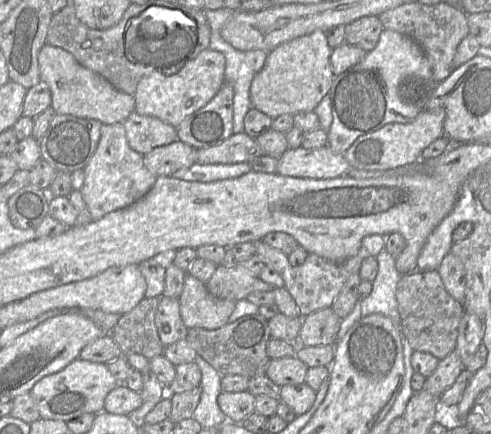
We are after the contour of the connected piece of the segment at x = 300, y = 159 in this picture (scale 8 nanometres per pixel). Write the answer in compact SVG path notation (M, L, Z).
M327 145L321 148L288 148L278 157L276 173L283 176L311 179L329 179L348 175L351 167L343 154L334 153Z

